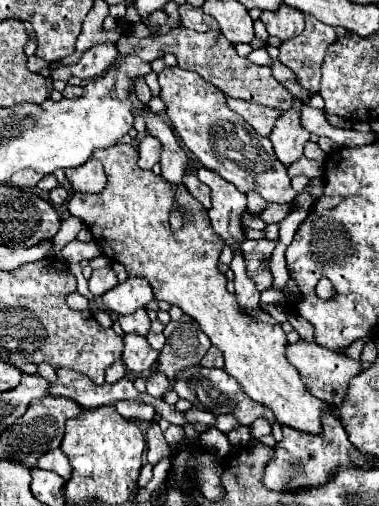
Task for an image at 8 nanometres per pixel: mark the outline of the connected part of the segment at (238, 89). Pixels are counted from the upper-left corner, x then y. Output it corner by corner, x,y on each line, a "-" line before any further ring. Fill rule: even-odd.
184,26
168,30
164,36
148,36
137,38
134,35
124,34
116,43
119,53
135,53
146,62
164,58
166,54
174,54
178,58
178,66
182,70
198,72
206,82
214,84
218,90
222,90
230,98
244,98
248,102
256,102
268,108
288,110
292,108
292,94
272,76
272,70
266,66
256,66
248,58
240,58
234,50
234,46
222,36
222,32
194,32

